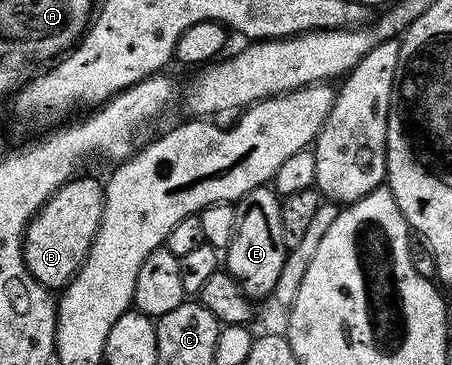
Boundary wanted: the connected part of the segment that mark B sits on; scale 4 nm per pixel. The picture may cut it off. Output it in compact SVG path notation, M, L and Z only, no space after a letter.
M78 175L68 181L33 216L25 232L23 257L27 271L50 291L60 291L73 280L81 269L91 243L101 226L105 206L105 186L90 175Z

